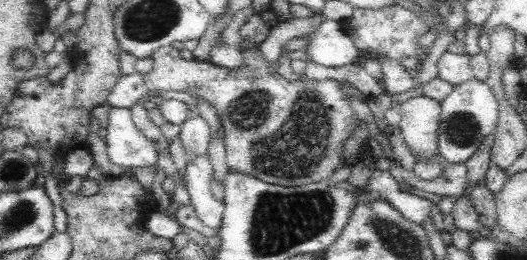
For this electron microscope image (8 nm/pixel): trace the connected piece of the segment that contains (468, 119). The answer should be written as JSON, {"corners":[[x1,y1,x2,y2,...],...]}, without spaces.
{"corners":[[471,77,454,86,450,94,440,102,440,109,438,145,440,155,445,158,447,164,465,163,498,125,497,96,494,89,479,78]]}

